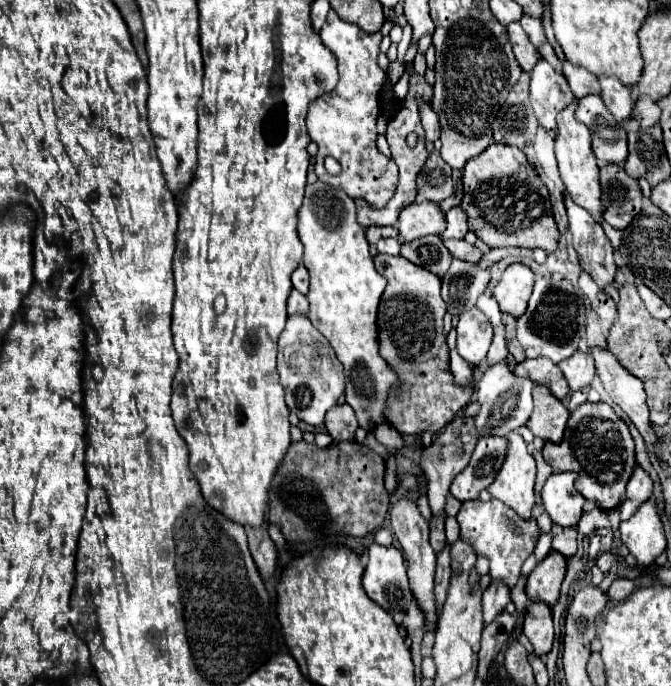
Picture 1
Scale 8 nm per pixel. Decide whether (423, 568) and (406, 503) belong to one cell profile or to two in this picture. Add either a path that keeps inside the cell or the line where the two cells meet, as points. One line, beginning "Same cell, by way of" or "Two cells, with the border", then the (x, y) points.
Same cell, by way of (422, 569), (411, 545), (410, 535)

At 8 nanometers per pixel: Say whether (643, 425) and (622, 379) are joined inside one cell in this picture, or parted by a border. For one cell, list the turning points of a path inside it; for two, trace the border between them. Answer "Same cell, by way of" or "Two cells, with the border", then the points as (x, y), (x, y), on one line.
Same cell, by way of (633, 404)

